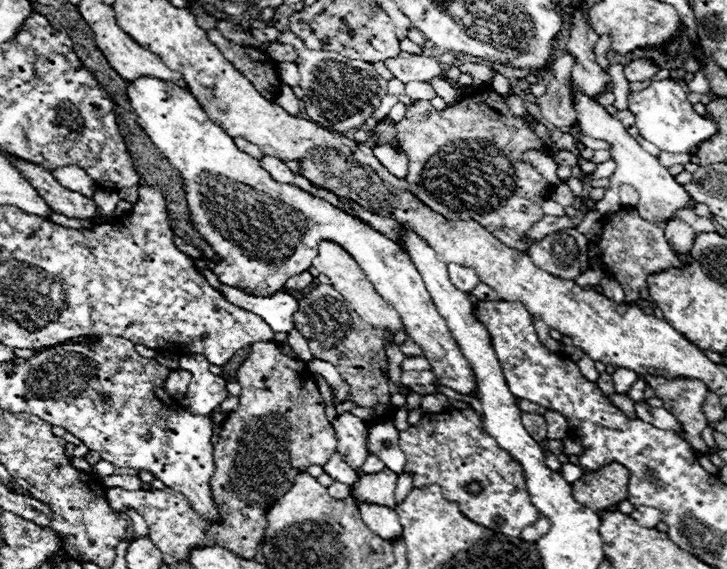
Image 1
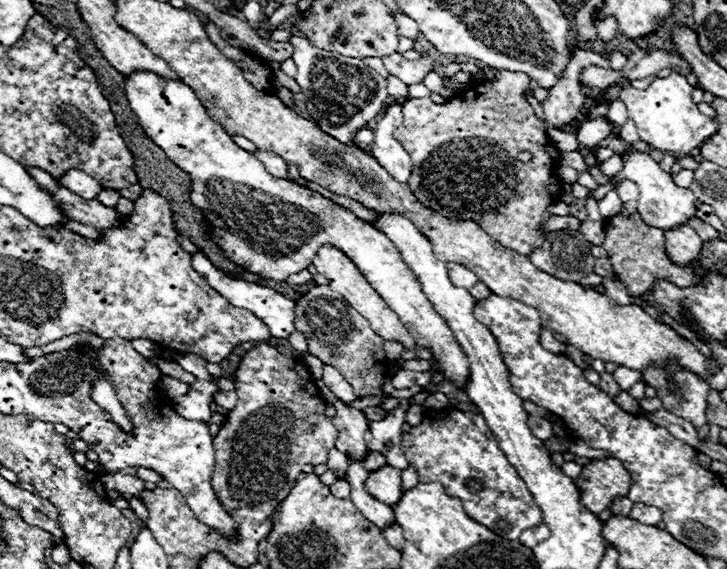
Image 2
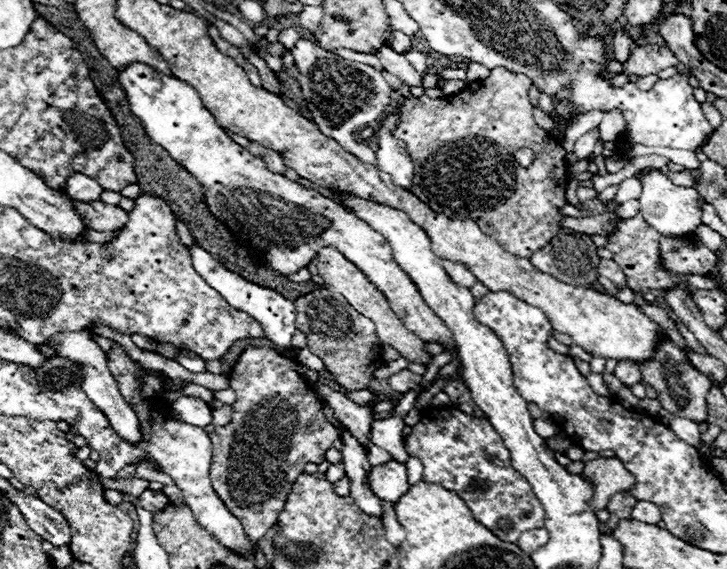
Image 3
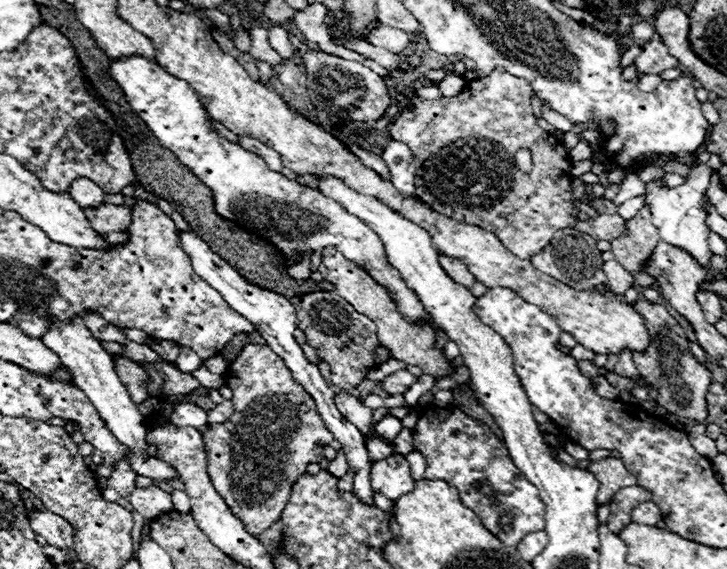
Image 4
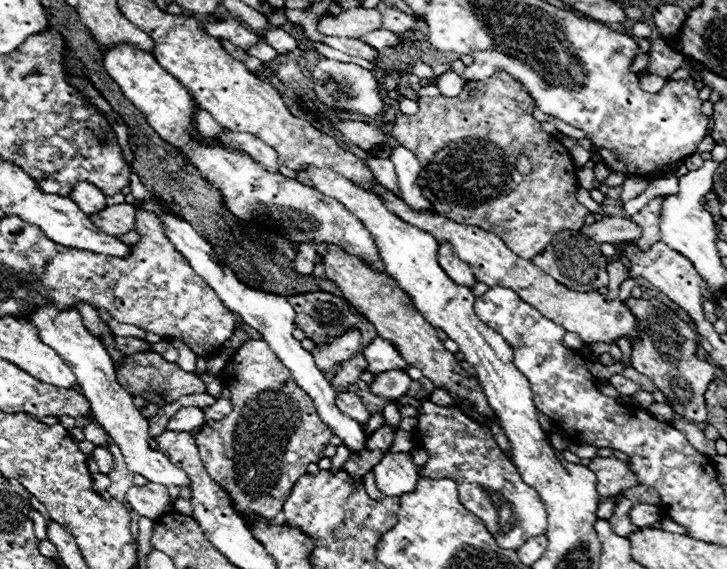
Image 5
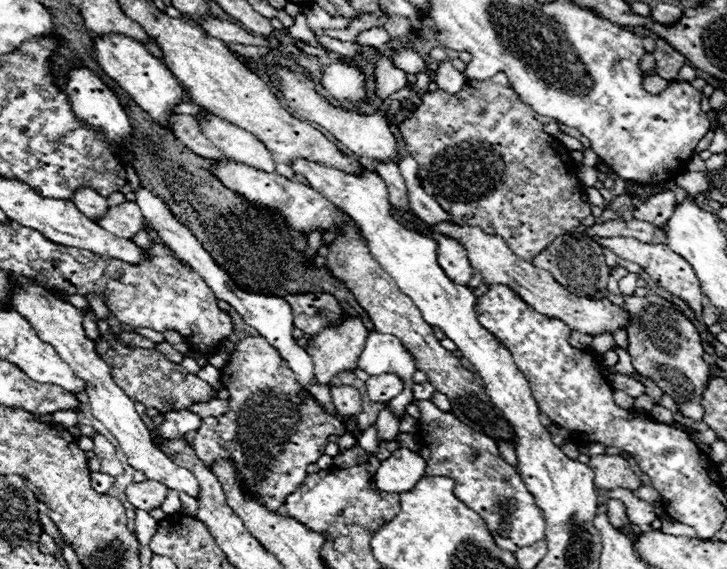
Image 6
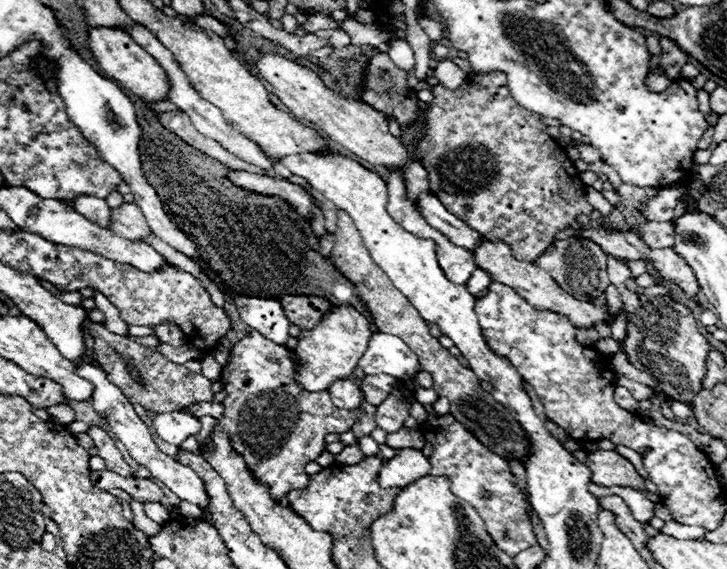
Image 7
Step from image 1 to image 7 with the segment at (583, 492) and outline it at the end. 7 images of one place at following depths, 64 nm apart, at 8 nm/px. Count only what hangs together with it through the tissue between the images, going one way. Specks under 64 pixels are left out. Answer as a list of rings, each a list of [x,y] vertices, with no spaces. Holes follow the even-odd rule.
[[[598,450],[588,454],[586,466],[592,470],[592,482],[598,486],[628,486],[644,490],[644,478],[634,466],[614,450]]]

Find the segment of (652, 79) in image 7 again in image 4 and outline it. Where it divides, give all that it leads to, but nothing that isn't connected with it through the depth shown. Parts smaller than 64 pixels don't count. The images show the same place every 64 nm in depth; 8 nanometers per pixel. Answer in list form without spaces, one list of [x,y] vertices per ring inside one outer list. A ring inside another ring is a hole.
[[[646,74],[646,76],[640,76],[638,80],[636,80],[636,86],[640,88],[640,90],[644,90],[644,92],[652,92],[658,84],[662,82],[662,78],[660,76],[650,76],[650,74]]]

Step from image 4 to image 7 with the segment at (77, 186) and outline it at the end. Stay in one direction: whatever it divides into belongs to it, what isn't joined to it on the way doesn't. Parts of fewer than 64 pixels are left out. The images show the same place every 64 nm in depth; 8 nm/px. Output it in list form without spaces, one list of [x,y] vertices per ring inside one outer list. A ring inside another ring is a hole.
[[[82,194],[82,196],[76,196],[72,200],[74,208],[78,214],[86,216],[90,222],[96,222],[98,226],[106,228],[108,226],[108,218],[110,218],[110,206],[106,204],[104,198],[96,198],[96,196],[88,196],[88,194]]]

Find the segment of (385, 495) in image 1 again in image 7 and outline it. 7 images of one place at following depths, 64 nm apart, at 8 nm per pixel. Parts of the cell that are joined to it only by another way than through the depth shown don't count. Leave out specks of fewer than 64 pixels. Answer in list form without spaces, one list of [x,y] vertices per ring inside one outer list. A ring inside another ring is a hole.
[[[406,450],[396,452],[394,458],[386,460],[386,464],[378,472],[378,484],[382,488],[406,488],[422,476],[430,474],[430,462],[422,452]]]

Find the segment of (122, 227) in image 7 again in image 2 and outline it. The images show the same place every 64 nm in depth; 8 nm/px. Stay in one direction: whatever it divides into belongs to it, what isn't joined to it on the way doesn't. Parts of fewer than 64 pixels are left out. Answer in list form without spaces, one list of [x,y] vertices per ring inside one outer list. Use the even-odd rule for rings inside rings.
[[[26,166],[26,172],[38,182],[40,188],[44,188],[54,198],[54,202],[60,206],[60,210],[64,212],[66,218],[78,220],[82,224],[90,224],[96,230],[114,228],[120,224],[120,214],[114,208],[106,208],[98,200],[80,198],[78,194],[74,194],[68,188],[64,188],[62,184],[58,184],[46,170]]]

